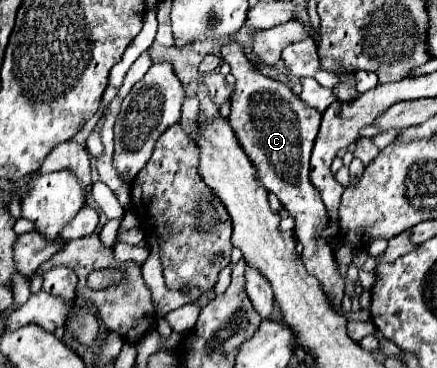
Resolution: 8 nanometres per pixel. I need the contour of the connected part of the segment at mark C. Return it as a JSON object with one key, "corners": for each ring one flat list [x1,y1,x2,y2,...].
{"corners":[[239,42,223,44,221,58,225,64,231,66,231,74,237,78,231,100,229,124,239,144,243,146,243,152,257,168,257,180,261,182,261,186,273,192,295,220,295,236,297,242,303,244,303,266,311,276,323,282,323,290,325,294,329,294,331,304,339,308,345,282,339,274,339,266,329,240,321,236,327,228,329,216,319,190,311,184,309,178,309,156,319,130,321,114,303,104,301,98,297,98,297,94,293,94,287,84,261,74,245,56]]}

